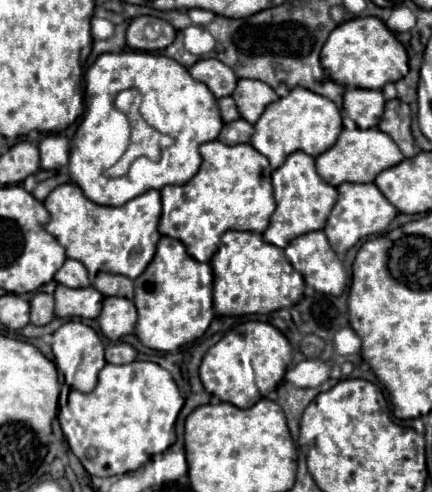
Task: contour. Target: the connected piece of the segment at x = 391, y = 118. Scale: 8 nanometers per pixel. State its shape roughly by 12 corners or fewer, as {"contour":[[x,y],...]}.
{"contour":[[386,103],[378,127],[394,139],[404,157],[416,155],[410,107]]}

